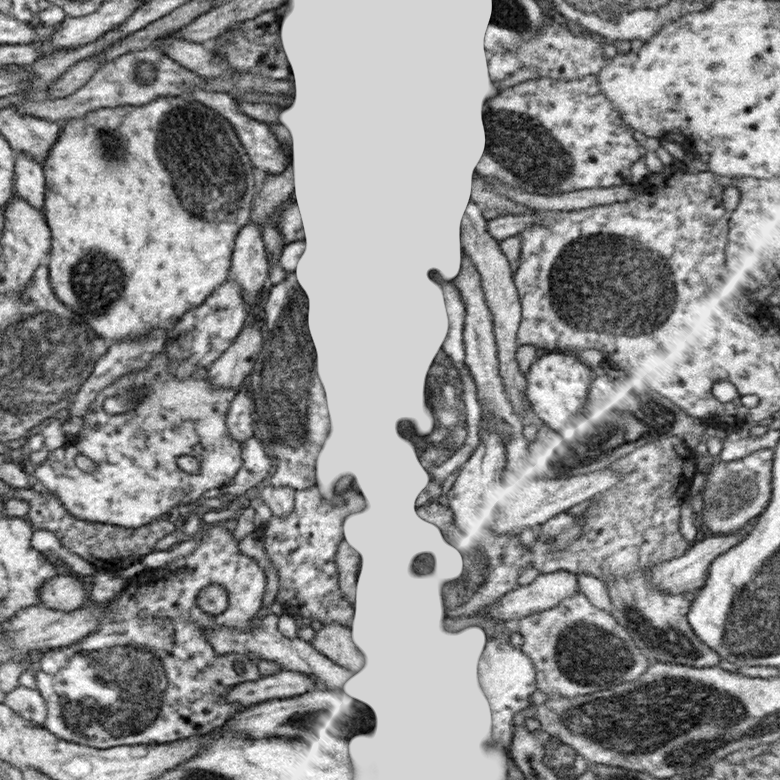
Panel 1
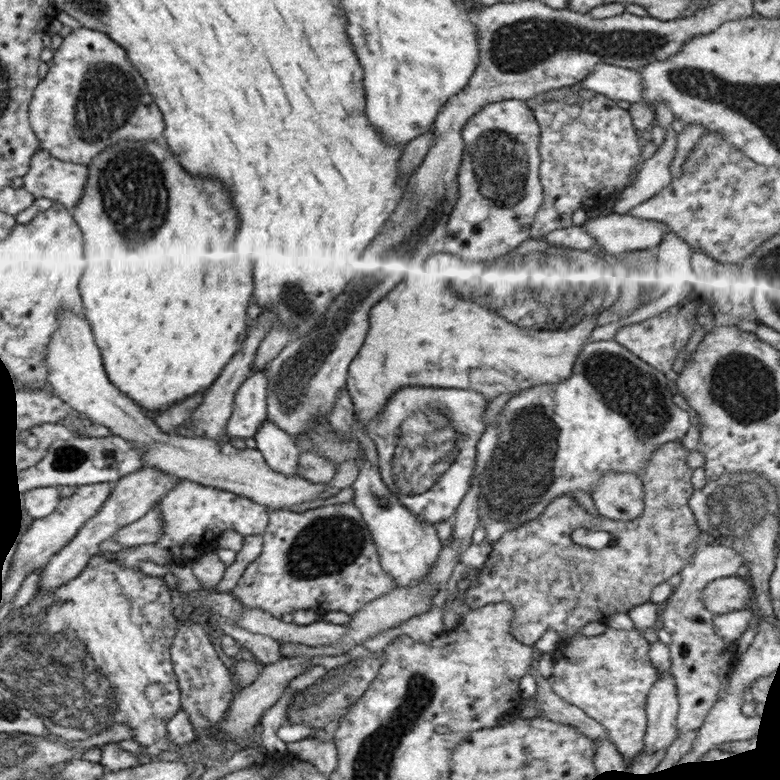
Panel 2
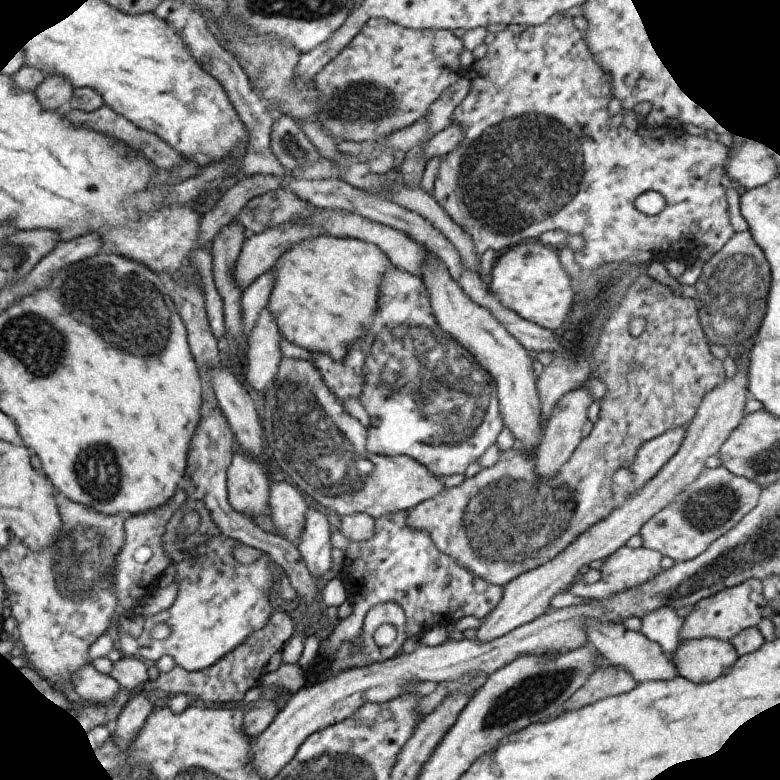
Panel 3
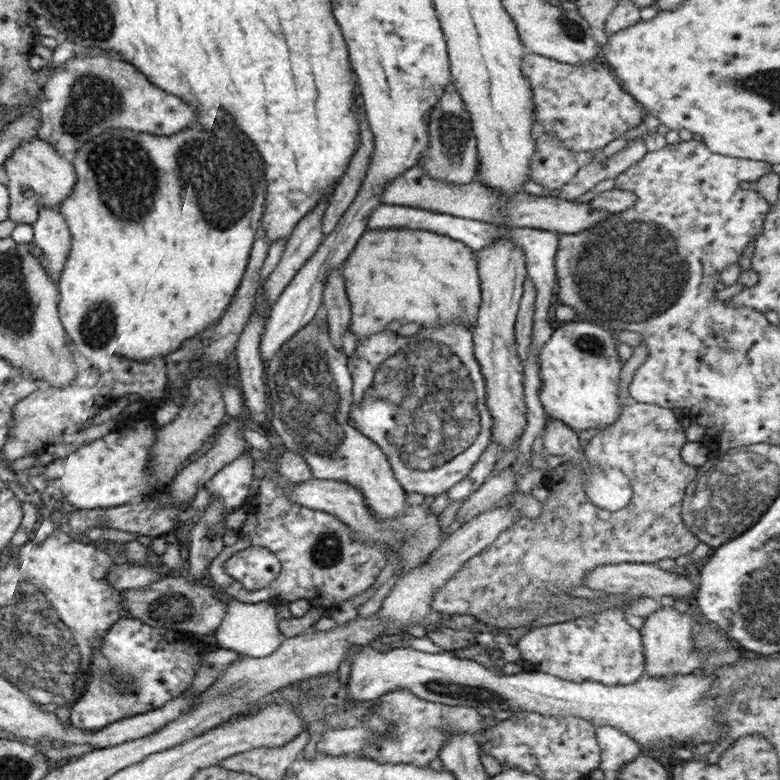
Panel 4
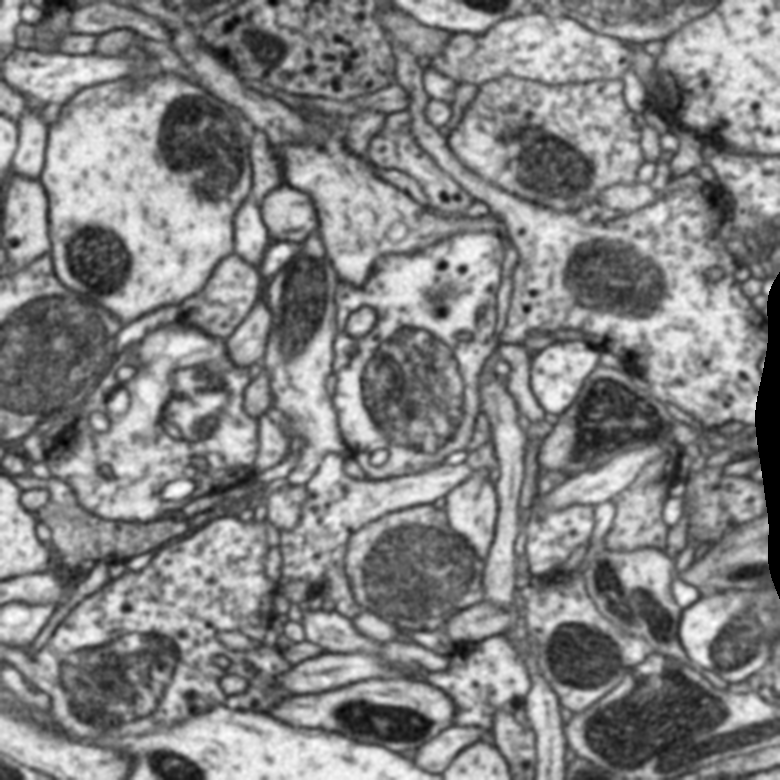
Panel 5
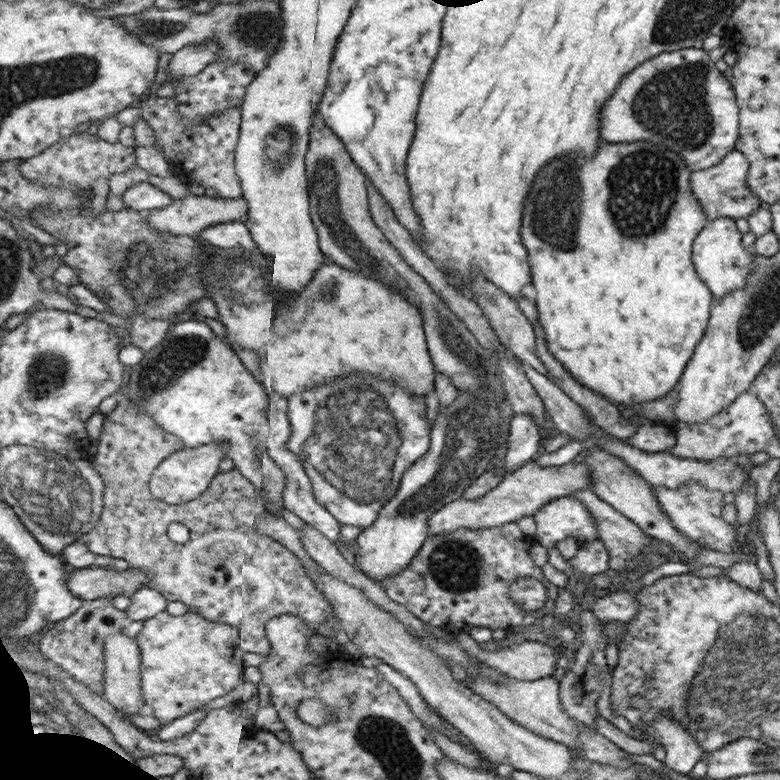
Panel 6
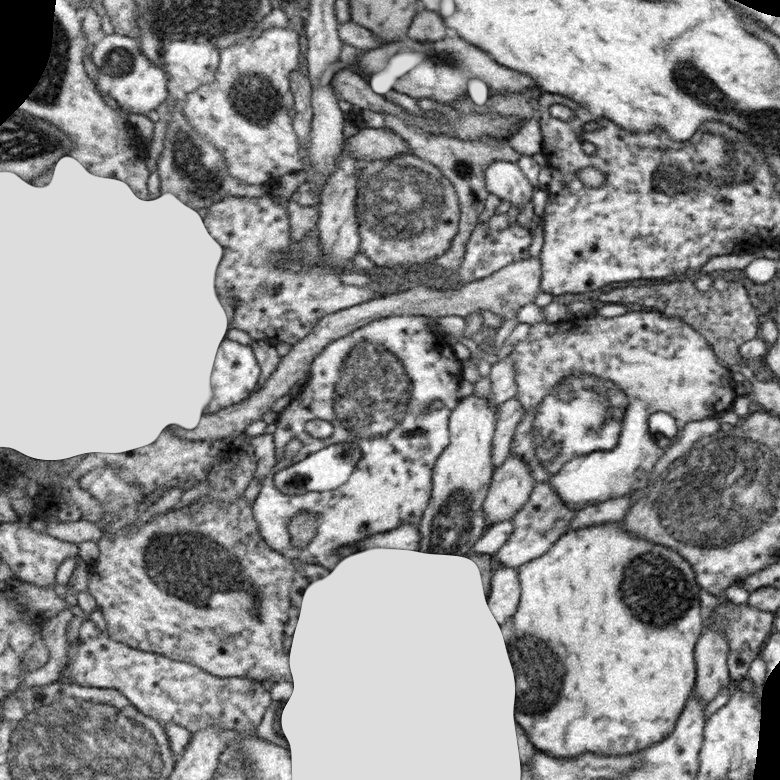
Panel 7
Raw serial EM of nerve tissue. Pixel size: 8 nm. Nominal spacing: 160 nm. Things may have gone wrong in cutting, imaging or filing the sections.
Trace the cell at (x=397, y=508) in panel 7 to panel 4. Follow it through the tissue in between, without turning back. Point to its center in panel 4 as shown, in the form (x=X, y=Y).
(x=422, y=398)

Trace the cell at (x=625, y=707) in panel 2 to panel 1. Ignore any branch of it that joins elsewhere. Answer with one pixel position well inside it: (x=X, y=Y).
(x=578, y=650)

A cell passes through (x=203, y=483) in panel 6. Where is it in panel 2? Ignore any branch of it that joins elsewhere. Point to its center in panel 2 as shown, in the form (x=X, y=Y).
(x=618, y=497)

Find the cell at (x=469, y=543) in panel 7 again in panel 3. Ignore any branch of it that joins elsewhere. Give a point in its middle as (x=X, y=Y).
(x=307, y=430)

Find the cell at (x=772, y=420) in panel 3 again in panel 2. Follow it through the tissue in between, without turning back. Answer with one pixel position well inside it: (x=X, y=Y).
(x=662, y=705)

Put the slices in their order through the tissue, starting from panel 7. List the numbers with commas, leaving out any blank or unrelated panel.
7, 5, 1, 3, 4, 6, 2

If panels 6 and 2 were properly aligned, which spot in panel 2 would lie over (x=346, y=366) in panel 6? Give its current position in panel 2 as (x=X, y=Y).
(x=438, y=352)

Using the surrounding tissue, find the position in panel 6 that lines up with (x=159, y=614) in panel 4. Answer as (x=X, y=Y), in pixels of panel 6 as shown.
(x=622, y=641)

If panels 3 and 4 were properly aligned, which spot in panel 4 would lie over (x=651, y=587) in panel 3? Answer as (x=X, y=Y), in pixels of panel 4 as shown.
(x=500, y=686)

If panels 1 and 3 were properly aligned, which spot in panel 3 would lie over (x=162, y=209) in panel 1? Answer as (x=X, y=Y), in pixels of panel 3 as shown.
(x=101, y=360)

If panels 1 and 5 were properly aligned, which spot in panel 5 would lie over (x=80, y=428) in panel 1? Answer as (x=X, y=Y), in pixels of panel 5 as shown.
(x=85, y=423)

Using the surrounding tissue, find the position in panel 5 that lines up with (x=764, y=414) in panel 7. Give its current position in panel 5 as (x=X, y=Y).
(x=18, y=438)

